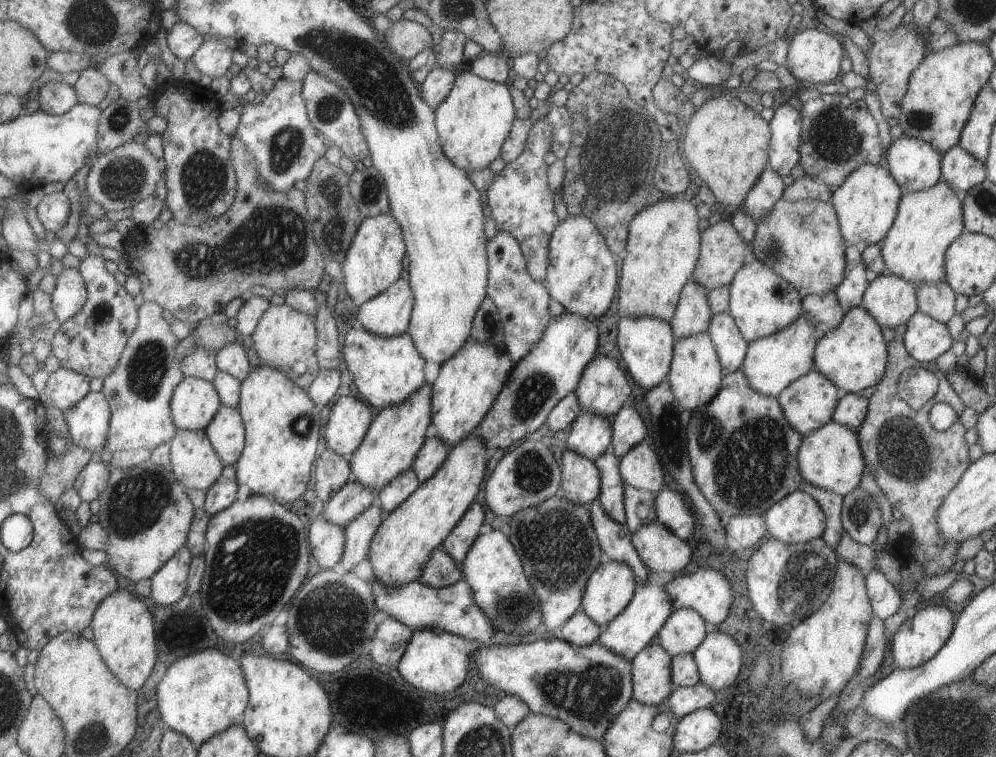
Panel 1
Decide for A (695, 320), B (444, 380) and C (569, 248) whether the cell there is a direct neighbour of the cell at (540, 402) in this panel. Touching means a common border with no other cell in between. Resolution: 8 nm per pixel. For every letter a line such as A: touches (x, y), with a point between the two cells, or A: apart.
A: apart
B: touches (494, 398)
C: touches (579, 316)

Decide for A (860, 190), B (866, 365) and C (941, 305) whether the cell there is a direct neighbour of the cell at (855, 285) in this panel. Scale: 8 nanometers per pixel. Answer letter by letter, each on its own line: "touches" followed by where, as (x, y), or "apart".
A: touches (854, 247)
B: touches (851, 307)
C: apart

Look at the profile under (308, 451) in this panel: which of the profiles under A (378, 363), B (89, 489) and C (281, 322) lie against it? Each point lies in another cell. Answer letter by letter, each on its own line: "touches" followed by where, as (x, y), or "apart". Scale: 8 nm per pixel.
A: apart
B: apart
C: touches (284, 375)

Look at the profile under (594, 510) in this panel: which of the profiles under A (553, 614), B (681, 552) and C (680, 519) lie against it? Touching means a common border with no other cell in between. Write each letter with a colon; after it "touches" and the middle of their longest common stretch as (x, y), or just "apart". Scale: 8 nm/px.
A: touches (594, 532)
B: touches (637, 554)
C: apart

